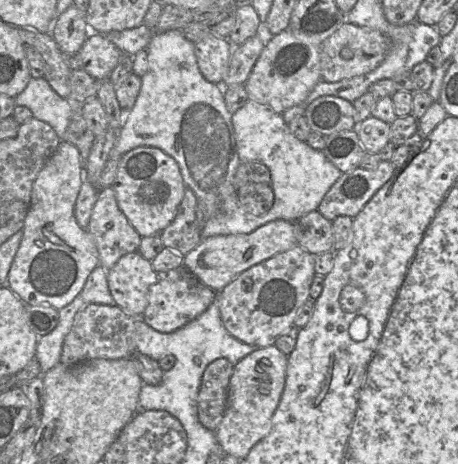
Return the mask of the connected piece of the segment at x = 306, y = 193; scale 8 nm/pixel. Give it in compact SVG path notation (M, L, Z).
M248 100L244 106L232 114L237 153L241 162L258 161L269 169L279 172L280 186L279 203L273 203L274 208L264 216L265 225L268 222L283 219L295 221L301 216L316 211L333 184L342 172L332 164L322 151L309 146L306 141L297 139L284 121L282 114L276 113L270 107Z

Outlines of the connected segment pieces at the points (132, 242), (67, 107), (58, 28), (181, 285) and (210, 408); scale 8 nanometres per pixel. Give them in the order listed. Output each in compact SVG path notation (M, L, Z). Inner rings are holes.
M112 187L99 189L87 230L96 244L99 265L107 271L122 256L137 252L142 238L119 209Z
M31 78L25 89L15 97L16 106L29 108L35 119L49 124L63 140L72 116L72 103L60 97L42 78Z
M74 5L59 15L52 26L52 37L62 52L78 53L91 30L86 20L86 12Z
M182 265L157 273L157 280L149 290L148 304L141 319L158 332L174 332L201 315L215 300L217 292Z
M218 358L204 370L197 399L200 423L215 432L227 406L228 387L234 365L226 358Z

